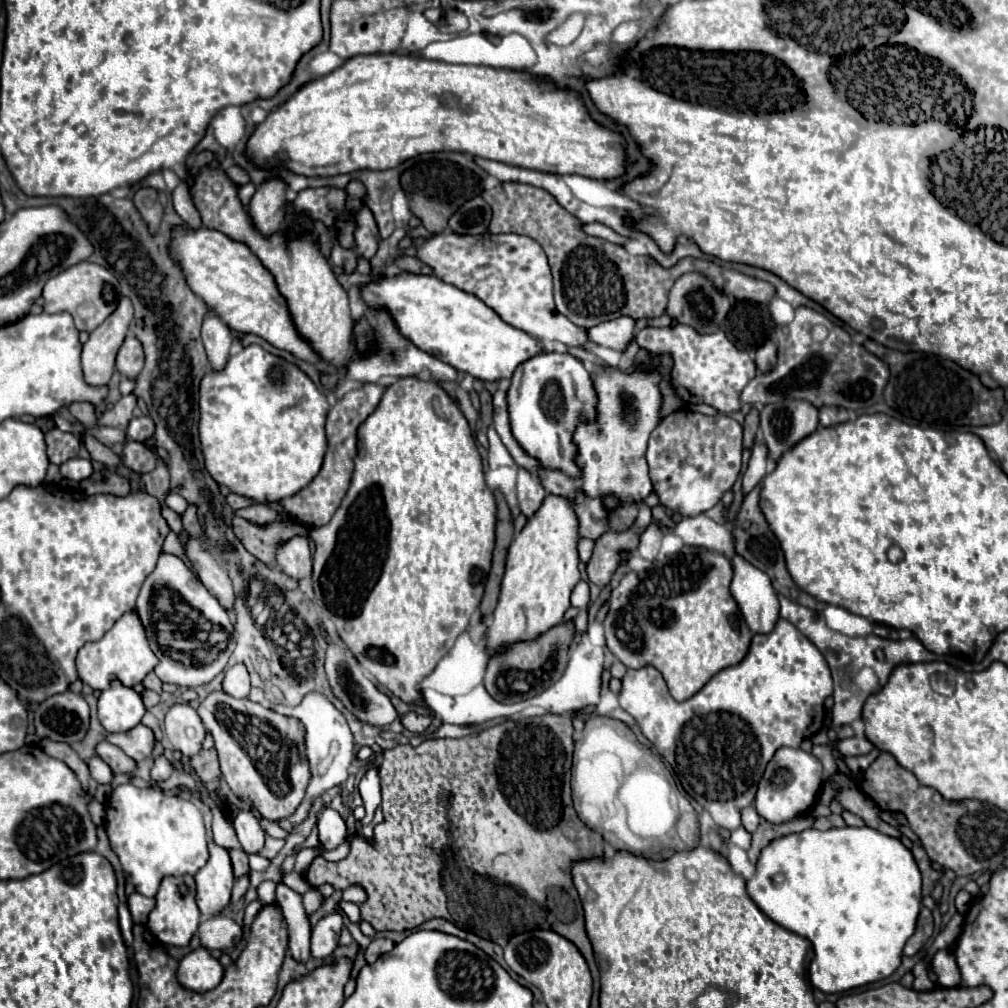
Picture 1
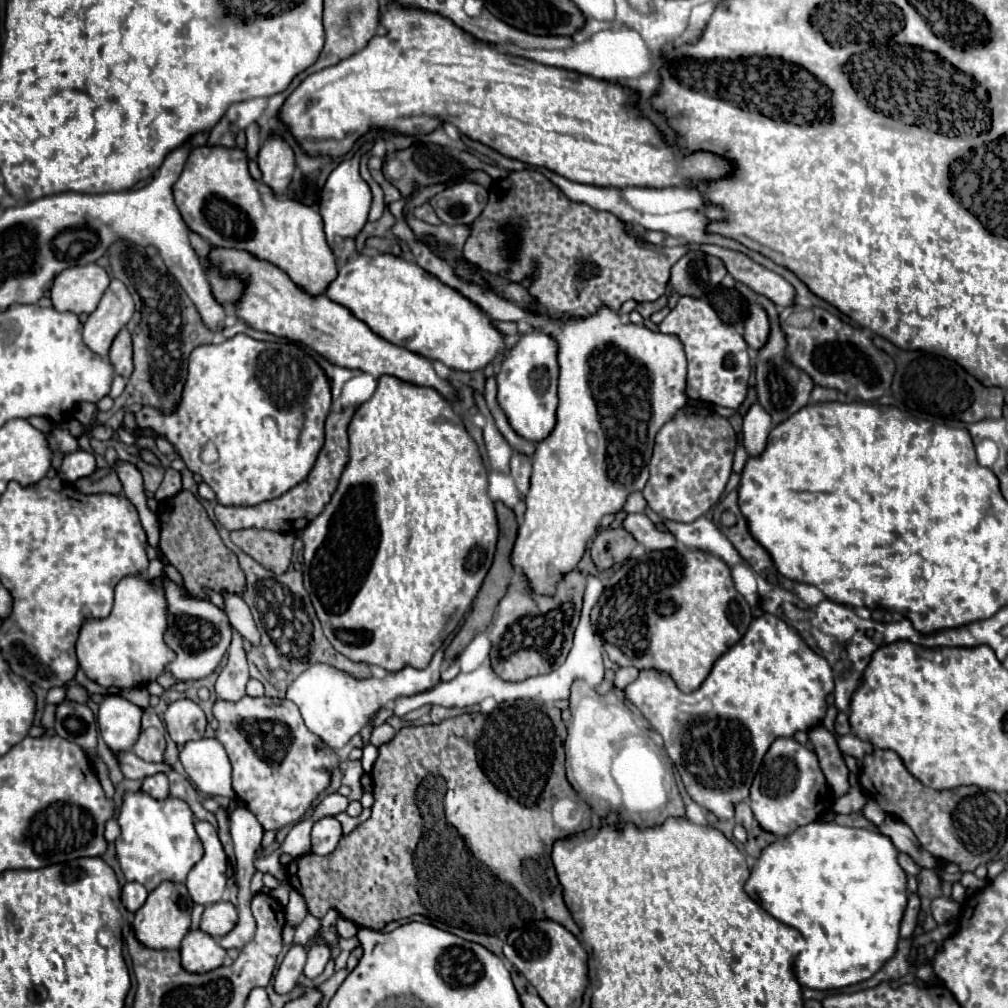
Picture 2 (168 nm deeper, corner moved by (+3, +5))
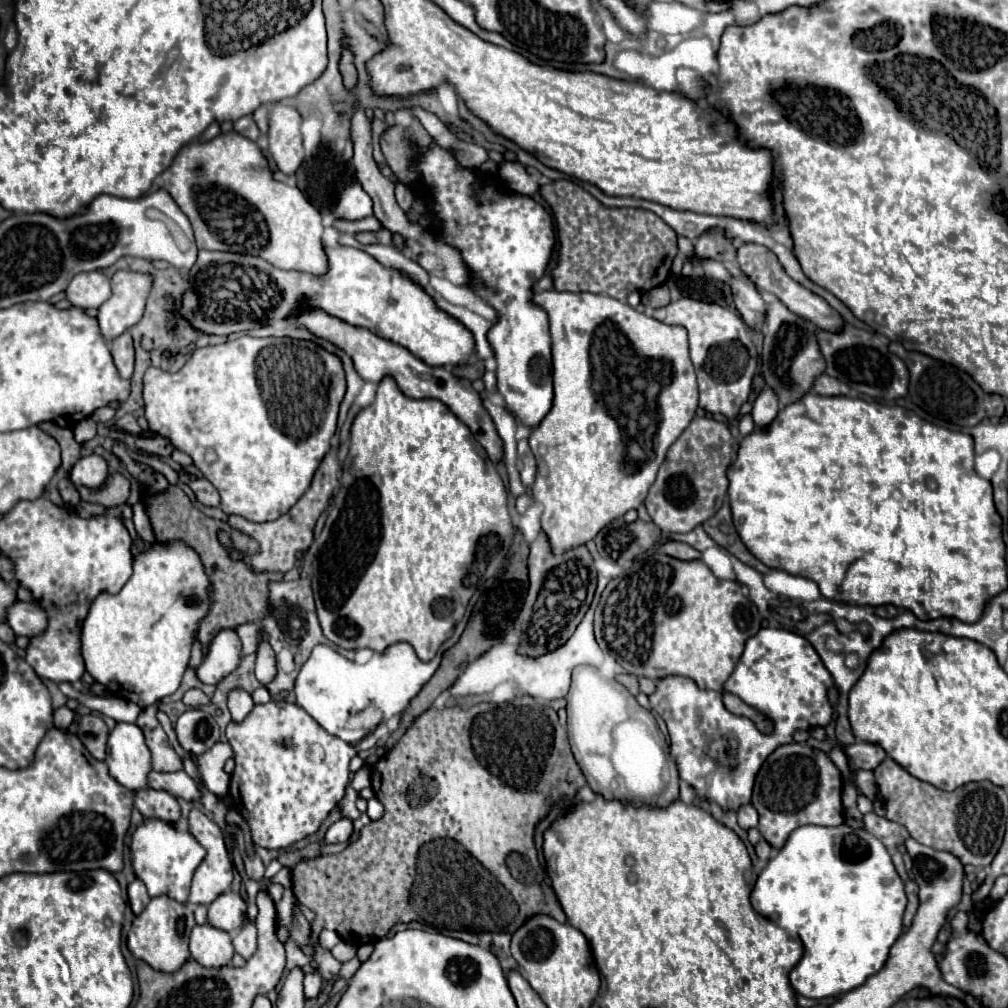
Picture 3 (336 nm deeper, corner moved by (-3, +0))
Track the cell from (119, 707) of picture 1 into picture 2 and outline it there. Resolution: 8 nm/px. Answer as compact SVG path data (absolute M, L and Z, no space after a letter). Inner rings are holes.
M119 695L103 697L97 723L103 741L115 755L135 745L141 729L141 715L143 711L137 705Z

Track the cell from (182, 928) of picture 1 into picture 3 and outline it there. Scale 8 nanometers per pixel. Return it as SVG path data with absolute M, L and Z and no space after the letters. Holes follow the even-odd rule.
M167 894L151 898L147 908L133 920L131 932L127 934L127 946L135 958L145 960L149 966L161 972L175 972L189 958L189 932L195 926L193 910Z

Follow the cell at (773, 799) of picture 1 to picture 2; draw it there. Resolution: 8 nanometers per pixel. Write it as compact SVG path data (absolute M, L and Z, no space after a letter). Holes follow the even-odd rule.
M775 739L751 785L749 805L759 825L777 837L785 837L797 827L817 821L831 801L831 791L819 767L817 755L795 739Z

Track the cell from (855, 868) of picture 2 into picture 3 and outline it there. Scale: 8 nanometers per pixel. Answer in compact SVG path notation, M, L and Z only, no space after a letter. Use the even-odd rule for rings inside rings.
M847 824L835 828L801 826L759 874L751 892L751 904L761 916L773 920L783 930L799 934L805 954L791 970L789 980L797 994L821 1000L861 986L871 974L883 968L891 946L903 934L907 896L887 848L875 836L865 830L853 830Z

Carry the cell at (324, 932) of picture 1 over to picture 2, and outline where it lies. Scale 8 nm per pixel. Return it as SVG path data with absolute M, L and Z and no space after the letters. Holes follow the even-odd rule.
M311 945L309 951L307 951L307 963L305 963L305 969L303 969L305 977L315 979L317 975L321 975L327 961L329 961L327 945Z

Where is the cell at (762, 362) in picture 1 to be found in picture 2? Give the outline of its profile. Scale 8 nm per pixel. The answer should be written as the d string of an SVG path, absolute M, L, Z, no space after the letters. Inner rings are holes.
M757 303L749 305L749 315L745 319L745 333L743 337L747 339L747 345L751 349L761 349L767 343L769 337L769 317L765 309Z

